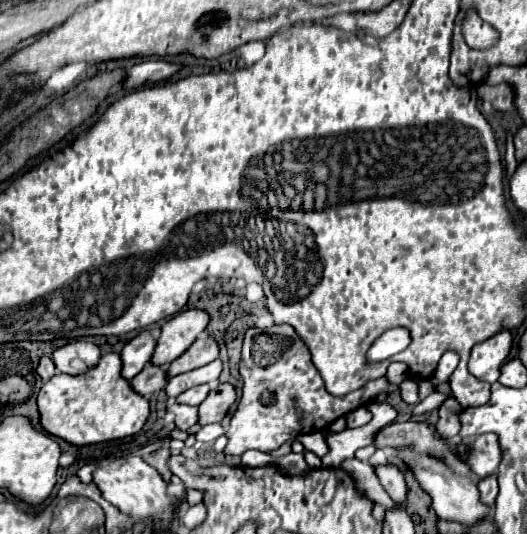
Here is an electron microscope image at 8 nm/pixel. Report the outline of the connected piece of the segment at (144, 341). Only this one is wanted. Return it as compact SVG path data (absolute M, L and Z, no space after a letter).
M148 330L140 332L130 342L126 342L126 346L120 352L120 356L122 356L122 376L126 380L132 380L150 362L154 346L156 346L156 342L154 342L154 338L150 336Z

